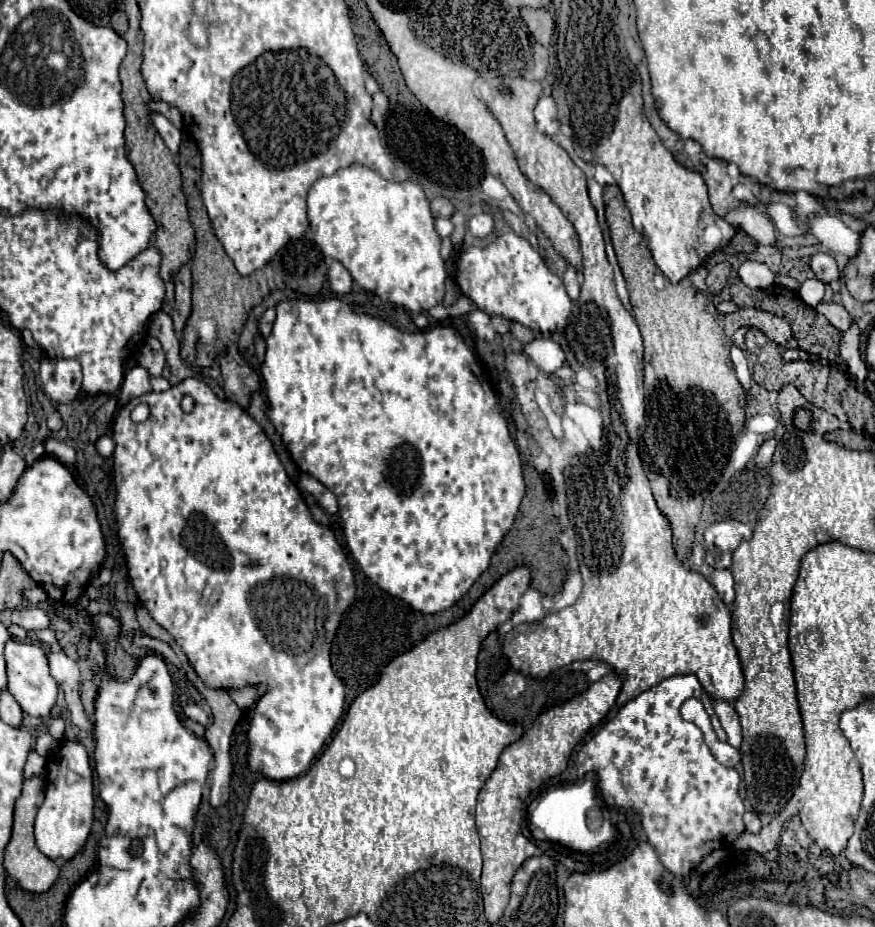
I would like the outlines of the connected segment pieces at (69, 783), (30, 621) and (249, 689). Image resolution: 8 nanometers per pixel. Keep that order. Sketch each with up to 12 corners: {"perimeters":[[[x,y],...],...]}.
{"perimeters":[[[67,742],[49,764],[35,844],[71,860],[93,824],[89,754]],[[41,608],[13,610],[11,622],[27,632],[47,628]],[[257,688],[231,690],[229,696],[245,712],[257,702]]]}

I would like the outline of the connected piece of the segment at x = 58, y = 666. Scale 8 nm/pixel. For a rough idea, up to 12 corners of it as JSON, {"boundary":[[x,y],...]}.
{"boundary":[[65,652],[49,654],[53,680],[65,694],[73,724],[87,730],[79,700],[81,674]]}

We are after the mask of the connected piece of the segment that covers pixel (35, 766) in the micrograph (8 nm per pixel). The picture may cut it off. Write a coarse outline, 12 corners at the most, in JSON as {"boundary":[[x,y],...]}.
{"boundary":[[29,752],[25,778],[45,778],[45,758]]}

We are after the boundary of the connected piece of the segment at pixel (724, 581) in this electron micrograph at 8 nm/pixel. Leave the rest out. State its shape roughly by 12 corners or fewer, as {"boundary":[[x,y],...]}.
{"boundary":[[715,570],[713,586],[725,604],[735,598],[731,570]]}

